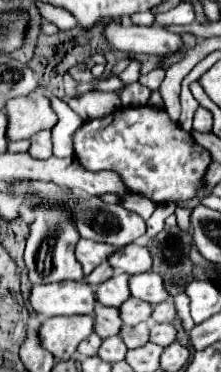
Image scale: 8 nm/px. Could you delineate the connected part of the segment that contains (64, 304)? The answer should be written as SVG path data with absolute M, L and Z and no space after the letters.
M59 281L51 285L35 285L31 291L31 307L43 315L85 315L97 305L95 289L85 281Z

